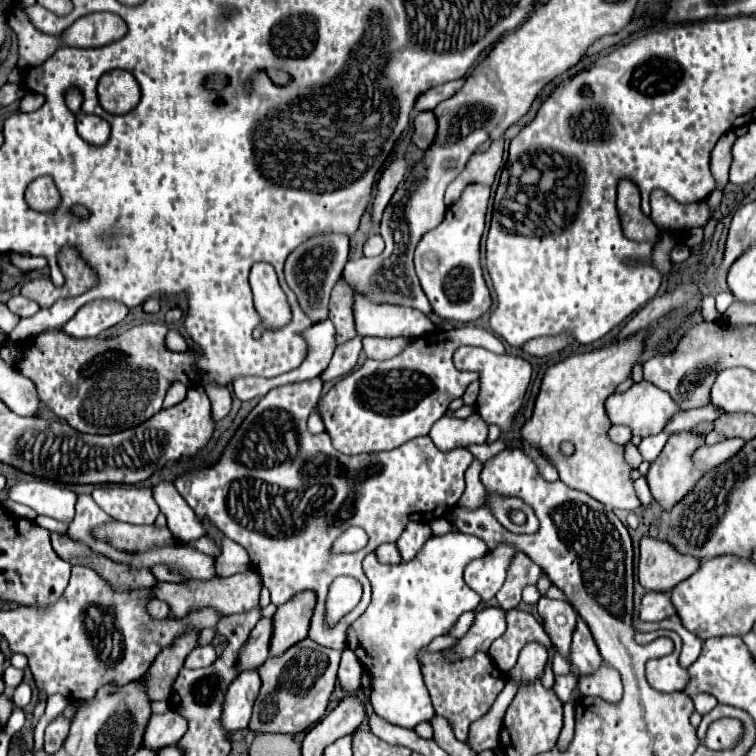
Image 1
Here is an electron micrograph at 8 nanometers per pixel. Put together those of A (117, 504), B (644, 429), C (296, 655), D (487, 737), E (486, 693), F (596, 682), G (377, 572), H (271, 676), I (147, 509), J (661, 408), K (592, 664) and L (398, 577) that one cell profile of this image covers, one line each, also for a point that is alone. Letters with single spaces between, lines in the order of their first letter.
A I
B J
C H
D
E
F
G L
K

